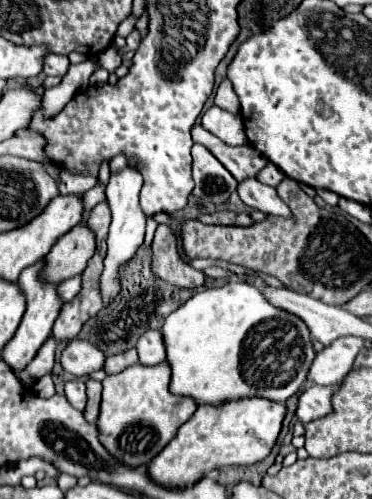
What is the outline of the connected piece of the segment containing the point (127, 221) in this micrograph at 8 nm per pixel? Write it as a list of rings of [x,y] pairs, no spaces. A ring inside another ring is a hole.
[[[125,167],[117,173],[111,173],[109,177],[109,193],[107,193],[107,201],[113,213],[113,221],[109,227],[109,239],[107,239],[107,257],[105,257],[105,269],[101,273],[101,295],[103,295],[103,303],[111,301],[111,297],[115,297],[115,293],[119,293],[119,265],[123,261],[129,261],[137,247],[143,243],[145,239],[145,213],[139,207],[139,191],[143,187],[143,175],[135,169],[135,167]]]

